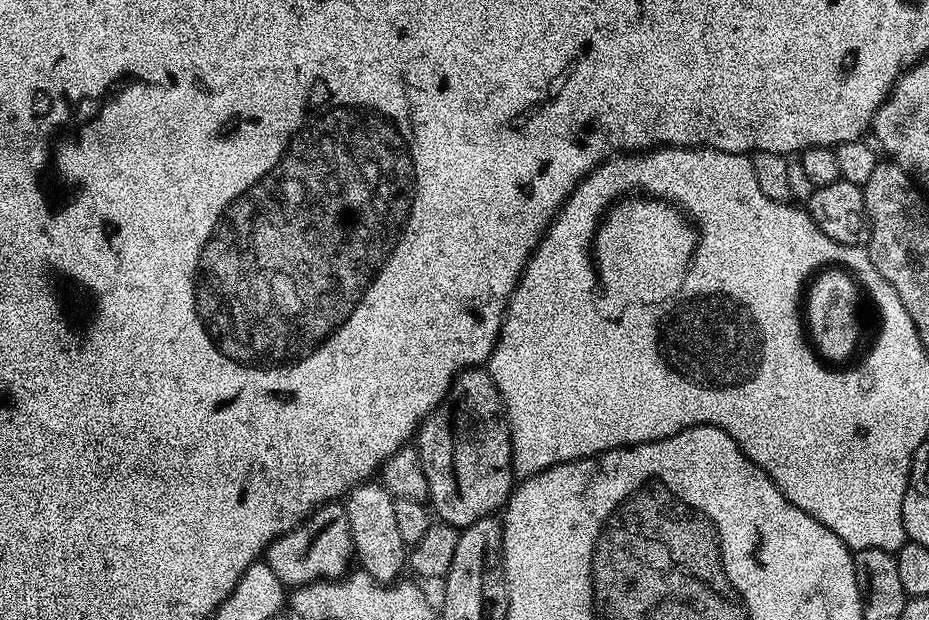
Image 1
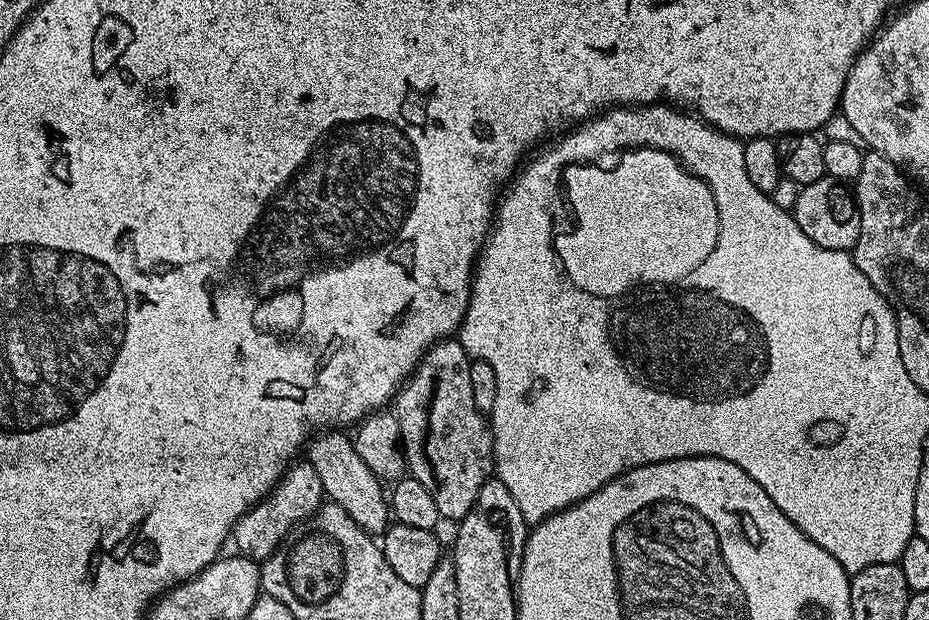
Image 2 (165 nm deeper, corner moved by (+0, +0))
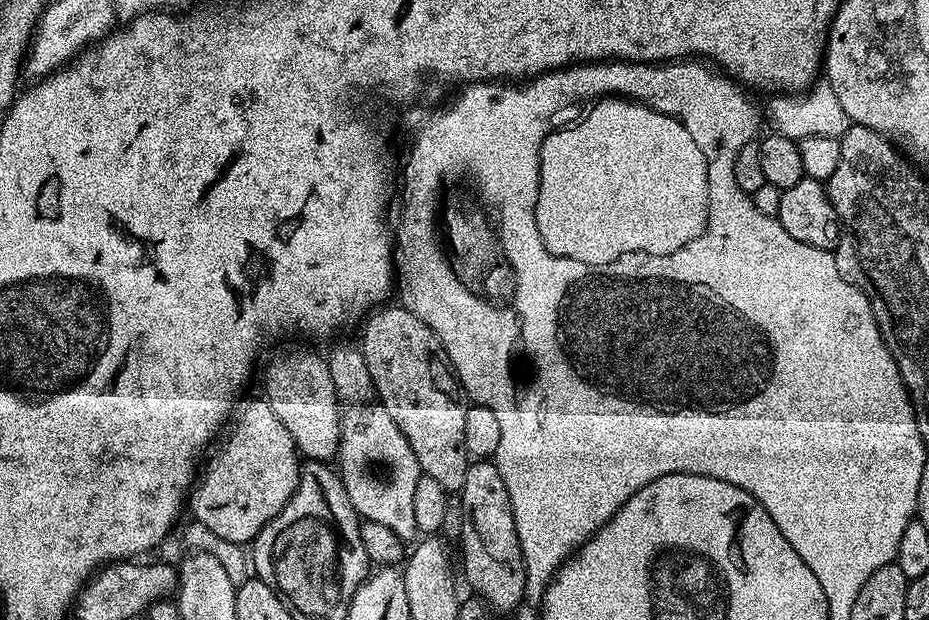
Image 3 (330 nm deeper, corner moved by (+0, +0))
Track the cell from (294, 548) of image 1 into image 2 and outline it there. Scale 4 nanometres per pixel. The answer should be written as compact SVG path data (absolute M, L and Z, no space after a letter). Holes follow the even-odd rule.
M307 462L293 463L280 477L280 483L249 512L238 518L230 537L231 543L236 543L235 551L241 556L249 556L252 560L263 562L266 557L273 556L292 529L309 520L325 500L322 478L318 478L318 470L314 470L314 466Z

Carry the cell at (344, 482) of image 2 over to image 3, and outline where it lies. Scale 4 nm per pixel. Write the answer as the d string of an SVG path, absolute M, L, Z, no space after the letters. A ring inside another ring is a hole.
M292 348L289 352L278 353L264 368L264 392L268 405L274 414L278 414L278 422L290 430L290 438L294 438L296 451L301 457L325 462L337 459L342 404L323 355L319 356L308 348Z

